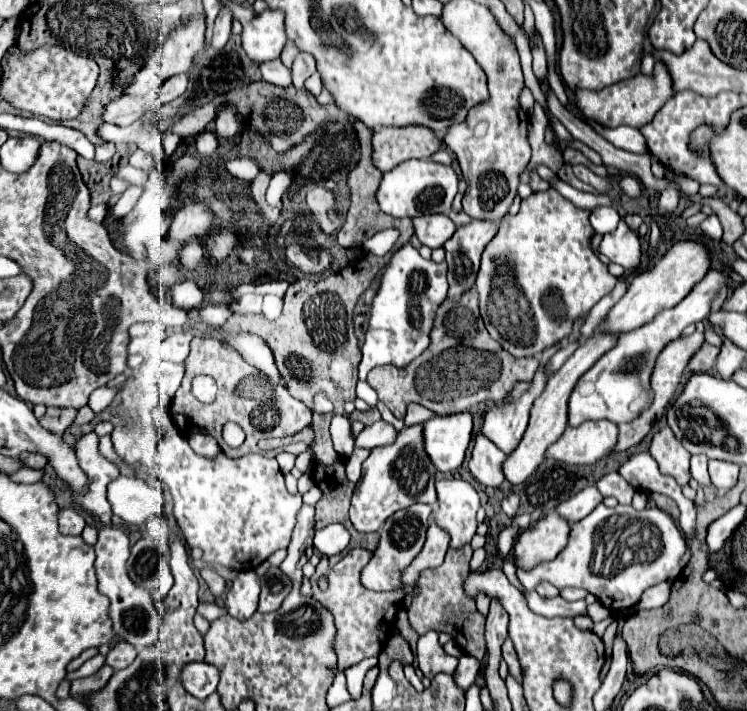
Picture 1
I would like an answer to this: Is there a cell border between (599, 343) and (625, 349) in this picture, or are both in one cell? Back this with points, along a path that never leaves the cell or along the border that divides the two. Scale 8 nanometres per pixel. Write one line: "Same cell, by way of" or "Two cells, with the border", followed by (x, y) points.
Two cells, with the border (568, 417), (568, 402), (578, 380), (598, 362), (601, 355), (613, 350), (613, 347), (618, 343), (621, 333)

